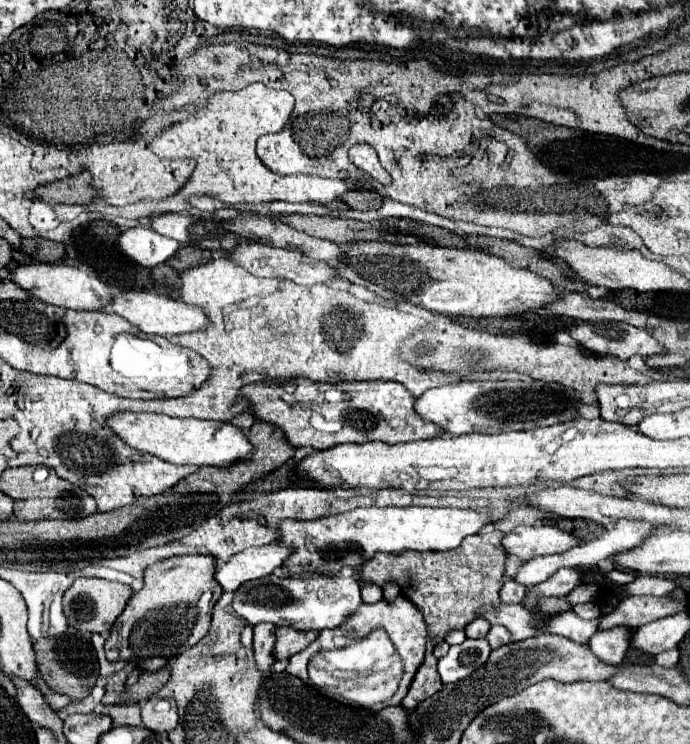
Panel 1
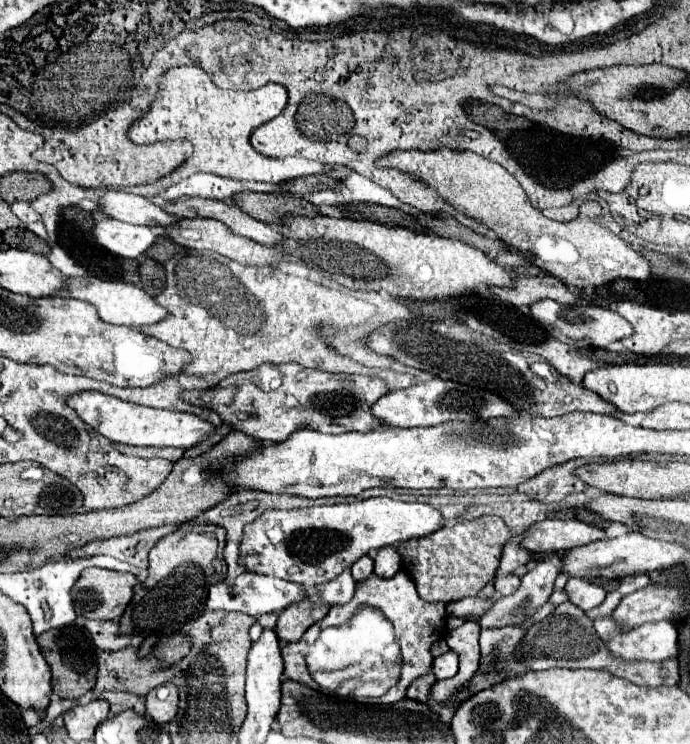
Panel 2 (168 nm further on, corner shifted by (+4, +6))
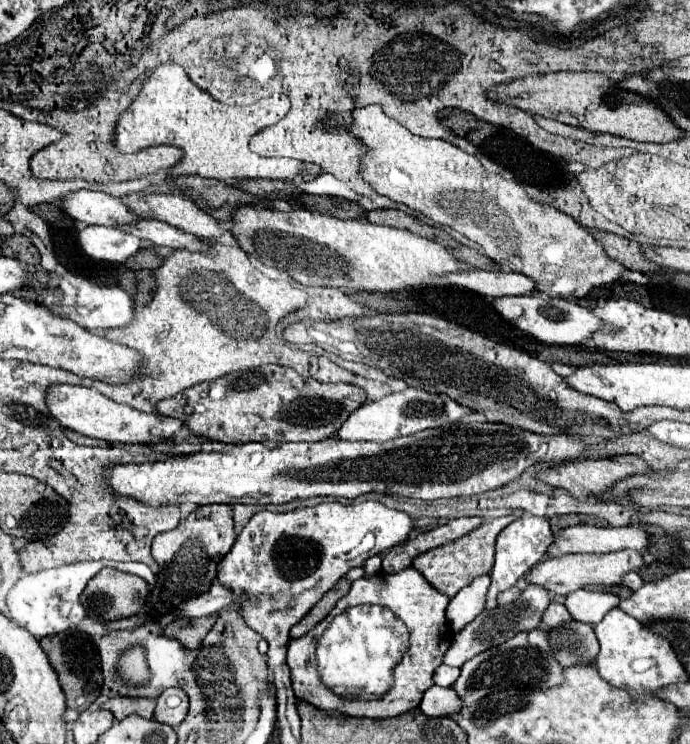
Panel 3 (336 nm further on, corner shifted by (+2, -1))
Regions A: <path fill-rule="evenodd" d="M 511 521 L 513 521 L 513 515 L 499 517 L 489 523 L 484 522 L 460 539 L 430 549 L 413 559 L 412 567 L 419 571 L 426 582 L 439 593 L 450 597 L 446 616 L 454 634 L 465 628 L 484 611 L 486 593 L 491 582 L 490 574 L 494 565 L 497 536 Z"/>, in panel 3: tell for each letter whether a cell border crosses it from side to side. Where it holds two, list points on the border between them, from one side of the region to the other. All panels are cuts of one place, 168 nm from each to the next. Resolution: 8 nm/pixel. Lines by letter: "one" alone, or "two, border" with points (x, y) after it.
A: two, border (489, 576), (481, 575), (476, 577), (450, 598)

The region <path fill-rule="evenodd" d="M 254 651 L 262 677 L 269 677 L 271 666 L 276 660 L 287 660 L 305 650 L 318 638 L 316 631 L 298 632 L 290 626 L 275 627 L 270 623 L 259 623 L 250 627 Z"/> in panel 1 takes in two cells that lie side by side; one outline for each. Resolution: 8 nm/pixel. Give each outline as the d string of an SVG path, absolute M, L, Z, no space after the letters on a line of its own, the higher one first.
M259 623L250 627L252 637L250 646L263 678L269 677L271 666L276 661L272 654L276 641L275 631L276 627L270 623Z
M290 626L276 627L275 644L273 647L273 657L276 660L287 660L295 654L305 650L309 644L318 638L316 631L298 632Z

